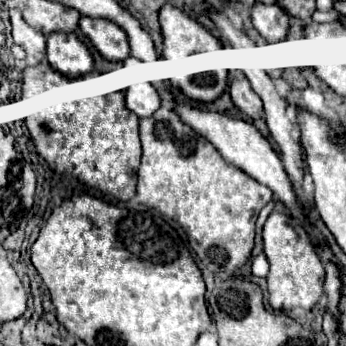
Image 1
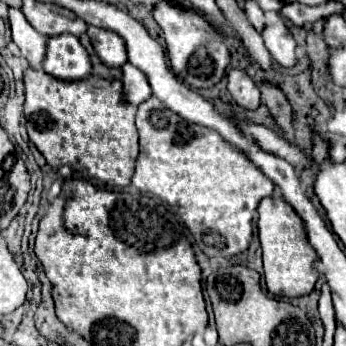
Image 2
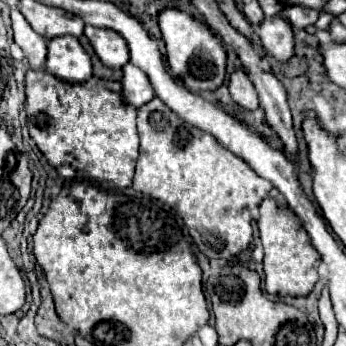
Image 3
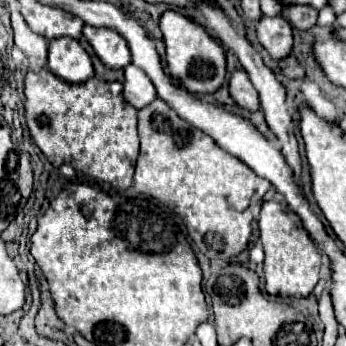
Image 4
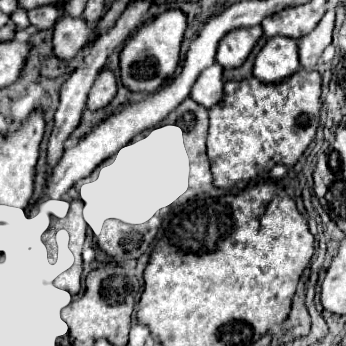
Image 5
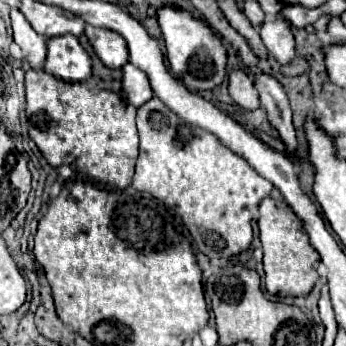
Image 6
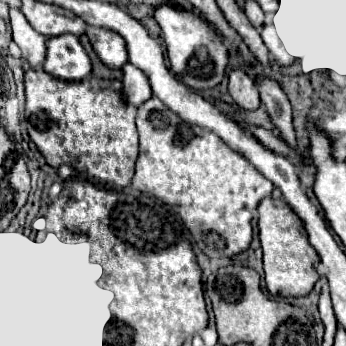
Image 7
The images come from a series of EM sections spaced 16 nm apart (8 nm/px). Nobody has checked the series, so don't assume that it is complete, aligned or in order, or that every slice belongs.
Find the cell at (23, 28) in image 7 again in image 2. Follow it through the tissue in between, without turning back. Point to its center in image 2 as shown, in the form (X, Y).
(33, 45)

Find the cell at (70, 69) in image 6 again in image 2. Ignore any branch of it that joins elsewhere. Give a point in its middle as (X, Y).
(67, 59)

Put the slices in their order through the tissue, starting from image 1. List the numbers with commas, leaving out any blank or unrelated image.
1, 4, 5, 3, 6, 7, 2

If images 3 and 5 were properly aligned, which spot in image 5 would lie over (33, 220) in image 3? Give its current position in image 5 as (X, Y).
(312, 220)

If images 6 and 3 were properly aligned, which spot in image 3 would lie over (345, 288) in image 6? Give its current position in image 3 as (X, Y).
(345, 288)

